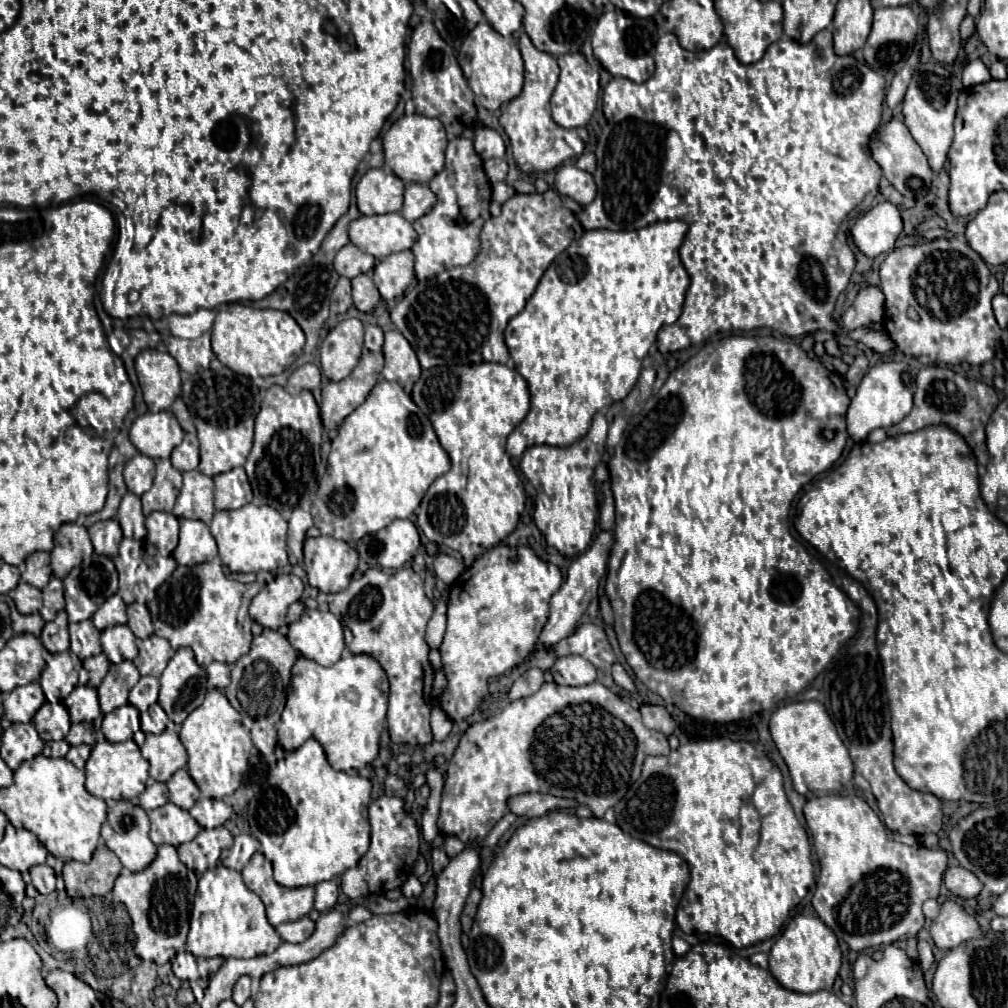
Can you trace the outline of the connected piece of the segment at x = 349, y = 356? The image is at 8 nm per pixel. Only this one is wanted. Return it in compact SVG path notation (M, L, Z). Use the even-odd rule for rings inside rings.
M357 318L339 322L321 342L321 370L329 380L343 380L357 366L363 350L363 324Z

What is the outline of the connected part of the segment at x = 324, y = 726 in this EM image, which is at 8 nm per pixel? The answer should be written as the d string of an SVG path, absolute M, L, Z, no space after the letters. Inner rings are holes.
M345 654L337 664L327 668L299 656L293 666L287 704L277 722L278 745L285 750L295 750L305 740L315 738L321 742L327 760L335 770L359 770L371 764L379 754L387 698L387 674L379 662L367 654Z

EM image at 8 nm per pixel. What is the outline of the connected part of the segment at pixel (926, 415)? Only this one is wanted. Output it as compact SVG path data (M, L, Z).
M927 366L917 374L917 392L915 392L915 406L907 418L903 418L899 424L887 428L887 436L899 436L915 430L923 430L927 426L949 426L953 432L961 434L969 448L973 450L977 464L985 466L989 460L987 446L985 446L985 424L995 410L999 402L999 396L993 386L979 382L979 380L967 380L965 376L953 372L947 366Z

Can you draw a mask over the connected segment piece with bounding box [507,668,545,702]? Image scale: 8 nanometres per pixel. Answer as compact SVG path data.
M529 668L529 670L525 670L525 672L513 682L513 686L511 686L509 692L507 692L507 700L513 702L513 700L519 700L519 698L531 696L531 694L535 694L535 692L541 688L543 682L545 682L543 672L541 672L539 668Z

